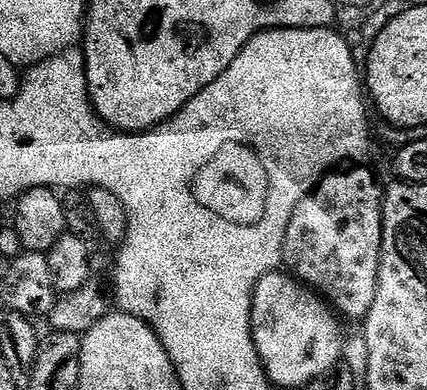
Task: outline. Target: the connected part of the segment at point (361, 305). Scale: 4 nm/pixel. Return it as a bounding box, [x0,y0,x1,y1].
[281,167,383,323]

